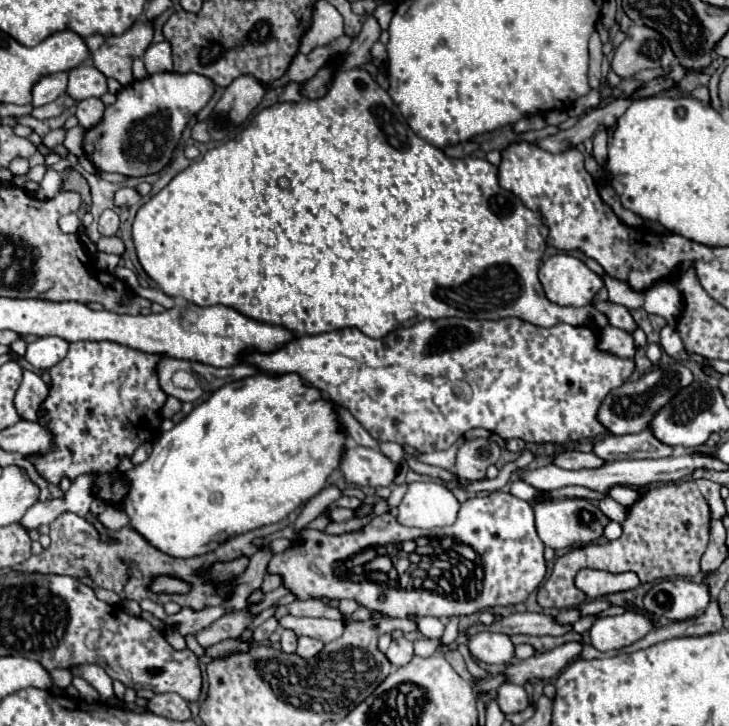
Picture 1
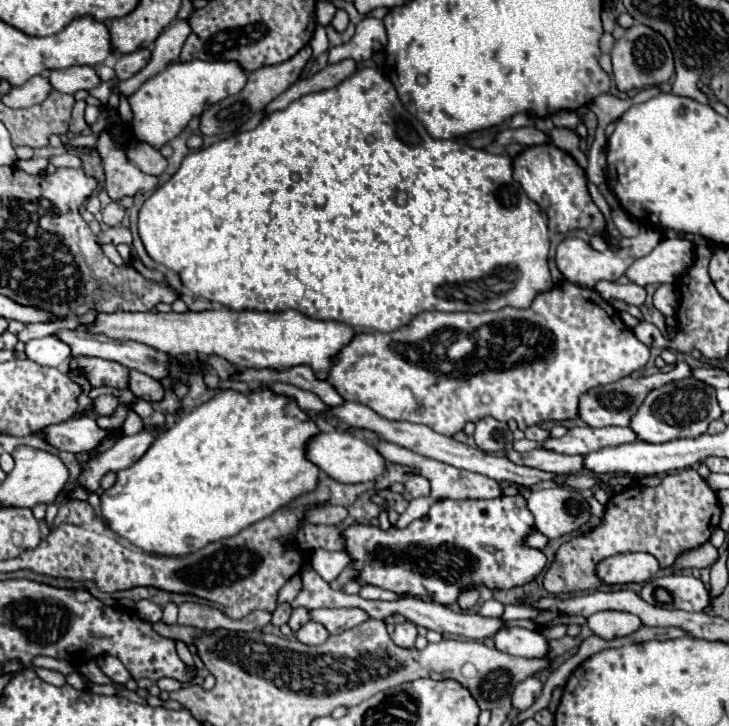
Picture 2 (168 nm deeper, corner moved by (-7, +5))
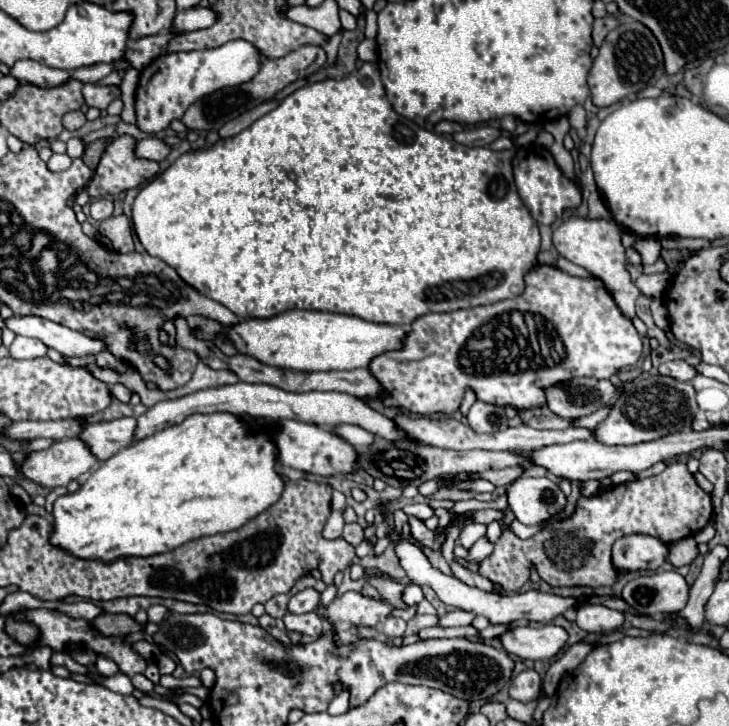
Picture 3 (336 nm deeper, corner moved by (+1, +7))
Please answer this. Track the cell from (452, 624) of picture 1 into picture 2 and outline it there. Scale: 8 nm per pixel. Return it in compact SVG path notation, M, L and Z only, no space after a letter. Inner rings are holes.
M466 590L466 592L458 598L458 606L460 606L462 610L468 610L468 608L472 608L472 606L476 604L476 600L478 600L478 590Z

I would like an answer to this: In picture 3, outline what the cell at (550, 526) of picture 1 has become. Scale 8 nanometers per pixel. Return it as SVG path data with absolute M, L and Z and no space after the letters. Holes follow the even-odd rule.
M518 478L506 488L506 496L508 508L526 526L548 520L566 506L566 496L548 478Z

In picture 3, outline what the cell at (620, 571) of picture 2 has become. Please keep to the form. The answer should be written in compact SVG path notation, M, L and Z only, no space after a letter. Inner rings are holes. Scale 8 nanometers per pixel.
M630 534L616 540L612 548L612 562L618 570L656 570L668 560L668 546L660 538L648 534Z

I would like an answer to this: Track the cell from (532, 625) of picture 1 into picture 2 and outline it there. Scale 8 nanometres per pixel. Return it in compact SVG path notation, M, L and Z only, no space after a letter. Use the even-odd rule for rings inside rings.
M330 590L330 594L326 596L326 608L360 608L370 618L378 618L378 620L386 620L392 614L402 614L408 622L412 622L416 626L424 626L424 628L440 632L440 634L462 636L462 638L468 638L468 640L482 640L482 638L494 636L502 626L506 626L504 618L486 618L482 614L454 612L448 606L442 606L442 604L436 604L436 602L424 602L424 600L410 598L410 596L402 596L402 598L392 600L392 602L374 602L374 600L364 600L360 596L348 596L340 590Z

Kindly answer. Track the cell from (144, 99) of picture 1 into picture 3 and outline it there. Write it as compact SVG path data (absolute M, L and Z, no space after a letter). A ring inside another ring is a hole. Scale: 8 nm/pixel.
M242 38L230 40L218 48L192 50L192 52L168 52L156 58L140 72L140 82L136 88L136 118L138 128L150 134L158 134L168 128L168 124L186 112L190 104L198 98L212 94L226 86L236 86L252 80L262 64L262 54L258 48Z

